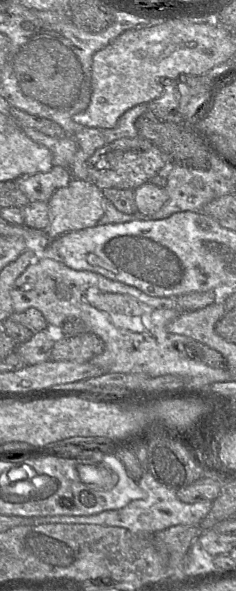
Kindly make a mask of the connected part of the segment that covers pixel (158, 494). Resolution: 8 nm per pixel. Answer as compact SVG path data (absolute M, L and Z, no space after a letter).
M147 470L138 481L139 487L144 491L143 499L132 500L125 507L118 510L103 511L91 516L40 516L40 517L20 517L23 519L41 519L43 524L81 524L100 525L105 527L125 528L133 533L155 533L163 531L176 525L196 524L207 516L210 512L213 501L201 501L194 504L182 502L176 495L176 489L169 488L159 482Z

